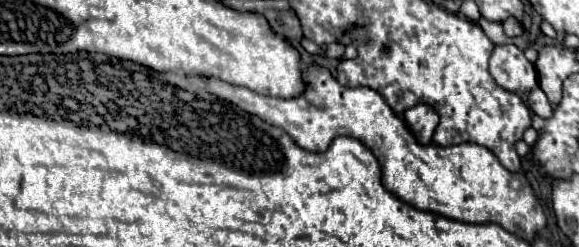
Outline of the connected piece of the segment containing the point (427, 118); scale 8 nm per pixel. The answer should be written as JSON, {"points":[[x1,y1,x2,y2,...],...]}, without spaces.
{"points":[[415,105,409,111,405,111,403,121,407,123,409,131,415,135,417,143,429,145,433,131,437,127,437,113,429,105]]}

